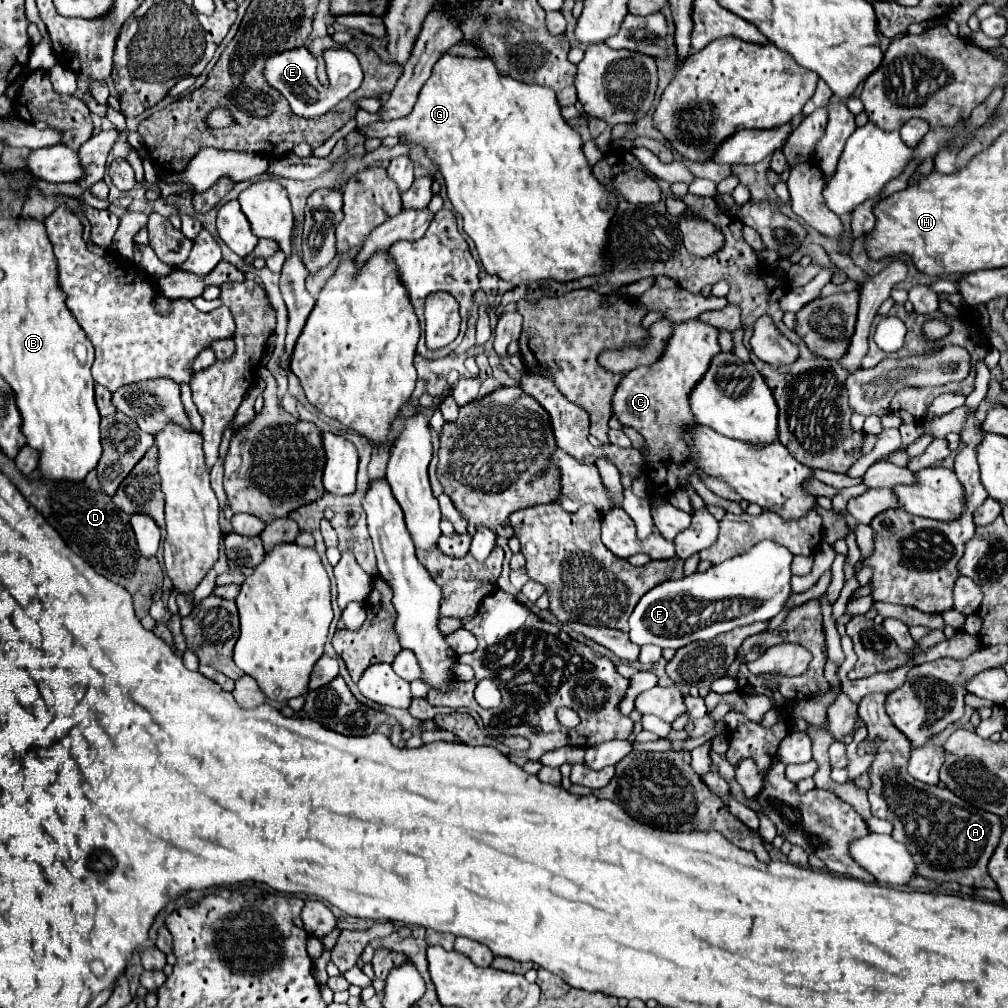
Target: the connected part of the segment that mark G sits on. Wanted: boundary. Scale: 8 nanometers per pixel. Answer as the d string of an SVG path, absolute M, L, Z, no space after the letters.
M442 54L440 60L434 64L432 68L432 76L428 78L428 82L422 86L418 100L412 108L412 112L404 118L396 118L390 122L374 122L366 128L362 128L362 132L368 138L386 138L386 136L398 136L402 142L406 144L416 144L420 148L424 148L426 156L436 164L436 168L440 170L440 174L444 176L446 182L446 192L448 192L448 200L452 202L454 210L462 216L464 220L464 232L474 240L478 256L484 264L484 268L490 274L498 274L504 280L510 280L514 286L522 284L522 282L536 282L536 280L544 280L544 278L552 278L552 280L576 280L588 274L598 274L606 268L606 262L602 258L606 240L608 240L608 224L610 218L614 216L616 210L616 196L606 192L600 182L594 178L592 168L586 162L586 156L582 154L582 140L580 134L568 126L568 122L562 118L560 114L560 106L556 102L556 96L550 88L544 86L536 86L536 84L520 84L514 78L502 76L494 62L488 56L478 56L478 58L468 58L468 56L452 56L452 54Z

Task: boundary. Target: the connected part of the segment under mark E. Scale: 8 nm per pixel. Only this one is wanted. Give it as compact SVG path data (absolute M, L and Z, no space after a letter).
M294 48L294 50L278 52L278 54L272 54L268 58L266 80L268 80L268 84L272 84L276 90L280 90L284 94L284 98L290 102L290 108L296 116L318 118L340 102L340 98L332 98L328 94L328 90L318 82L316 68L318 68L318 62L306 48Z

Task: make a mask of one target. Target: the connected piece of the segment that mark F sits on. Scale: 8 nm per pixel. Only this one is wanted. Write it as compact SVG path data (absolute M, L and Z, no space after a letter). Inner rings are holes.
M764 540L758 542L748 554L740 554L710 566L702 574L696 572L692 576L684 576L682 580L658 584L652 588L652 592L648 592L648 596L644 596L644 600L640 600L640 604L636 604L634 612L630 614L630 640L638 646L656 644L660 648L678 650L690 642L712 640L714 636L736 626L766 622L776 616L792 596L792 560L794 556L788 552L788 548ZM734 598L746 598L758 602L758 606L746 616L726 618L726 600Z

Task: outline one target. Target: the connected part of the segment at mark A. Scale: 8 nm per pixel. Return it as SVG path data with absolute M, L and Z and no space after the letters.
M870 694L858 704L858 714L866 722L868 734L884 740L870 766L872 786L868 800L872 804L872 816L892 822L892 836L912 852L918 876L936 884L952 880L974 888L996 888L988 874L988 860L1002 834L1000 818L984 810L974 810L972 804L960 800L948 788L922 784L908 776L906 758L912 744L888 718L884 700L886 694Z

